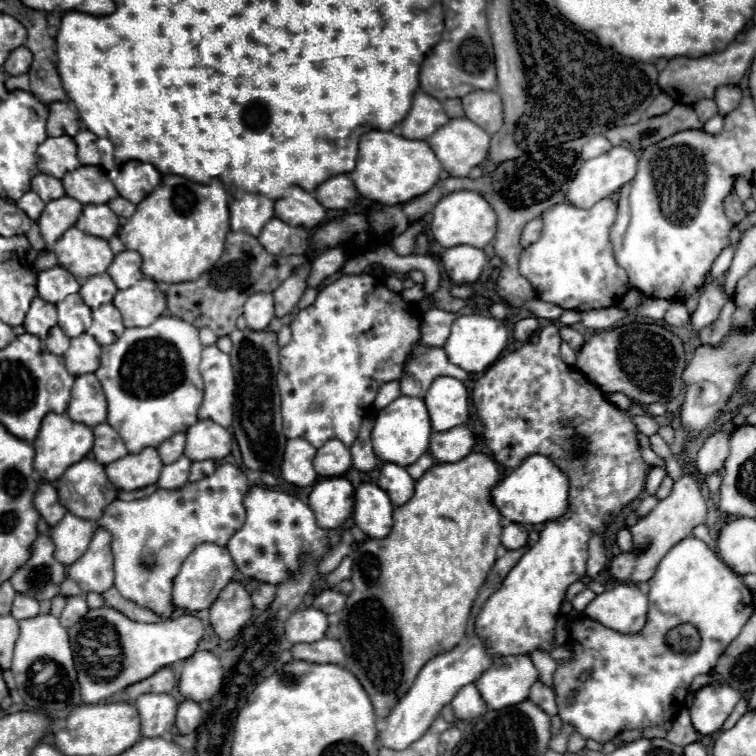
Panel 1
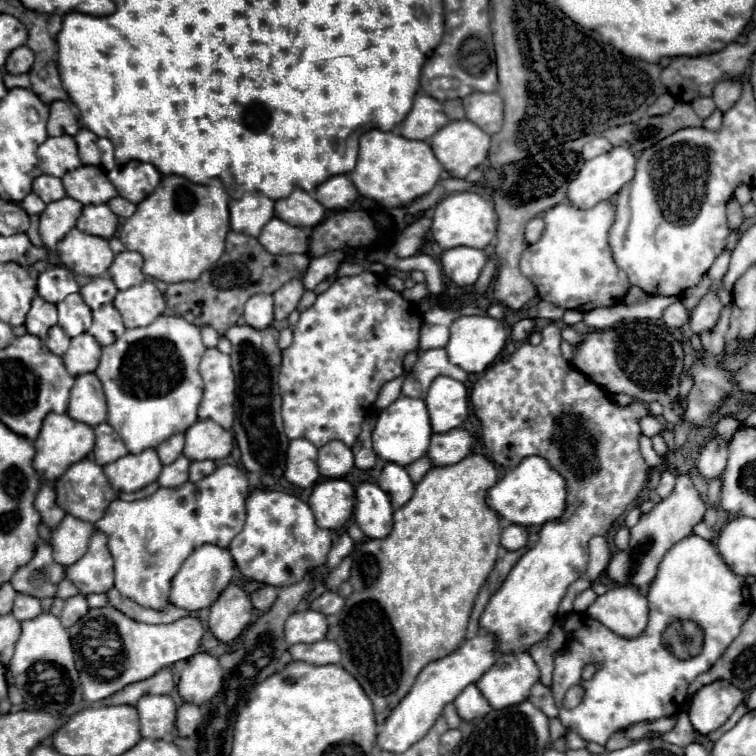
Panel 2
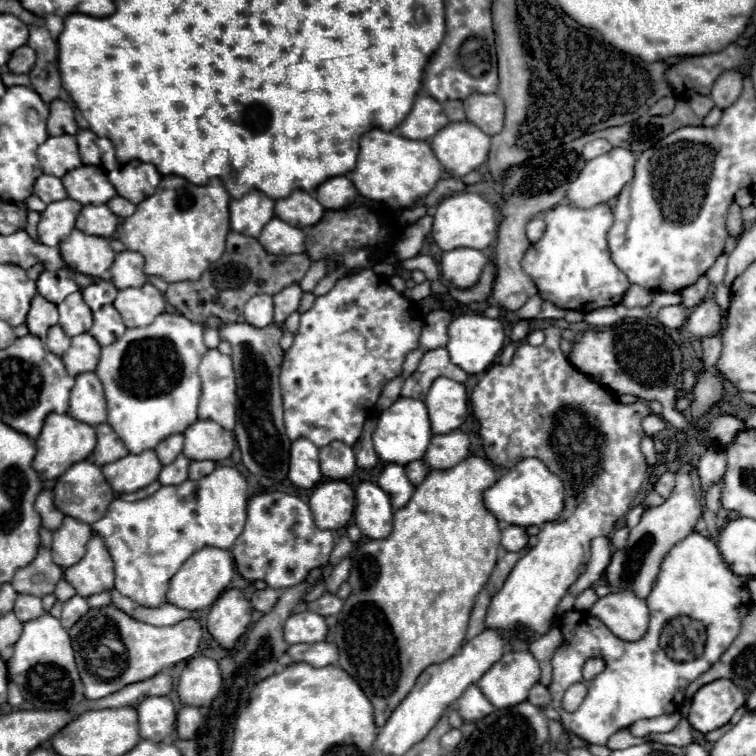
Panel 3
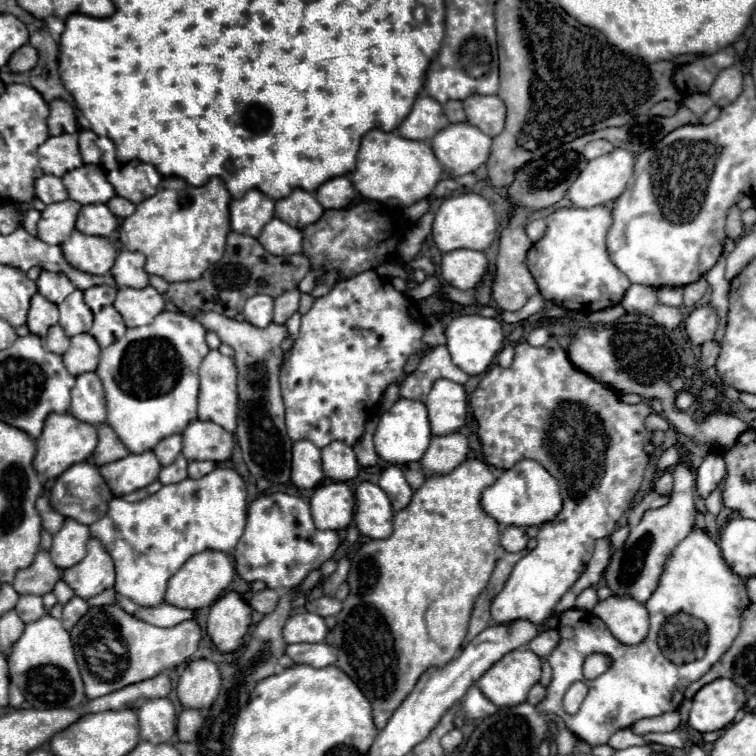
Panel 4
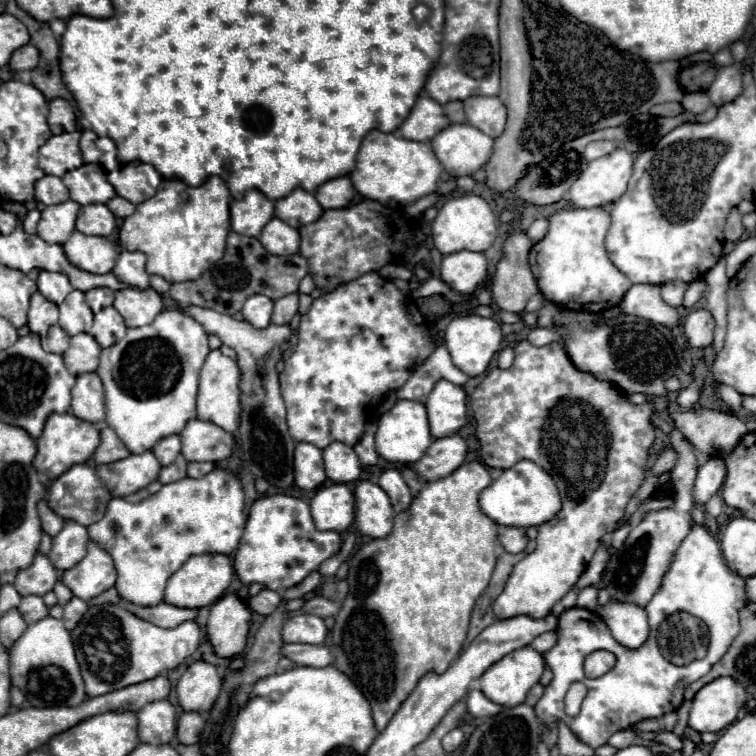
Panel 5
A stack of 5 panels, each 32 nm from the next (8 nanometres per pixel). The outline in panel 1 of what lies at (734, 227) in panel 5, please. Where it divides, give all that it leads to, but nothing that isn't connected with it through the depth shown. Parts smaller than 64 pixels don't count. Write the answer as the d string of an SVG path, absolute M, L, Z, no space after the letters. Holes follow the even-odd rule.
M732 192L732 194L726 198L724 208L726 208L726 216L730 218L732 224L738 224L738 222L746 216L746 212L744 212L744 208L742 208L742 202L738 200L736 192Z

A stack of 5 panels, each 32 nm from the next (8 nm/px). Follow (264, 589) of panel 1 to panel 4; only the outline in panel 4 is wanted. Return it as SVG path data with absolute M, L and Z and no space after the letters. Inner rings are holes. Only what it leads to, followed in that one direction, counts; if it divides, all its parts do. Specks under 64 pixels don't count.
M264 588L264 590L256 592L256 594L250 598L252 610L256 610L256 612L260 612L260 614L272 612L272 608L276 608L278 602L280 602L280 594L278 594L276 590L270 590L270 588Z

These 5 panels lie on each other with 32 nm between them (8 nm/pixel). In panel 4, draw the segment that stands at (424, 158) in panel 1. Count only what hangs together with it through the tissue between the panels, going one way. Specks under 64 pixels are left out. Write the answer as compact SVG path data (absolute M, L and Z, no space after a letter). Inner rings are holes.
M370 130L360 144L356 170L350 174L354 188L368 200L376 200L388 206L412 206L414 202L428 198L442 174L442 166L436 160L428 142L406 140L394 136L394 132Z

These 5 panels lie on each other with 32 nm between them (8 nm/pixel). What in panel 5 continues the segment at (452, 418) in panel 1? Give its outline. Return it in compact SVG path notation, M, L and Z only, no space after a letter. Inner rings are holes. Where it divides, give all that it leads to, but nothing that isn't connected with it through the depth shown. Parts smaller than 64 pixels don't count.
M440 380L426 402L430 434L434 440L440 436L456 434L466 424L466 392L448 380Z

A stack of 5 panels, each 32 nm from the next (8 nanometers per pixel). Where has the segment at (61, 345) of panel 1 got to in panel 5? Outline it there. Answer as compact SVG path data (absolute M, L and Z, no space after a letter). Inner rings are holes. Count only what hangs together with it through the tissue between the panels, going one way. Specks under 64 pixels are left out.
M54 324L48 330L48 336L44 338L44 350L52 354L64 354L68 344L70 344L70 336L58 324Z

